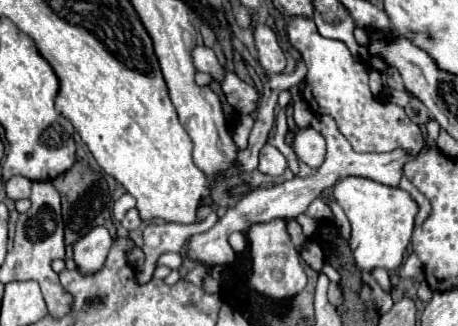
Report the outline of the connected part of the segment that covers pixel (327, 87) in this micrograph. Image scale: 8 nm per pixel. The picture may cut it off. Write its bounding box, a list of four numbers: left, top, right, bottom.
[287,17,425,153]

